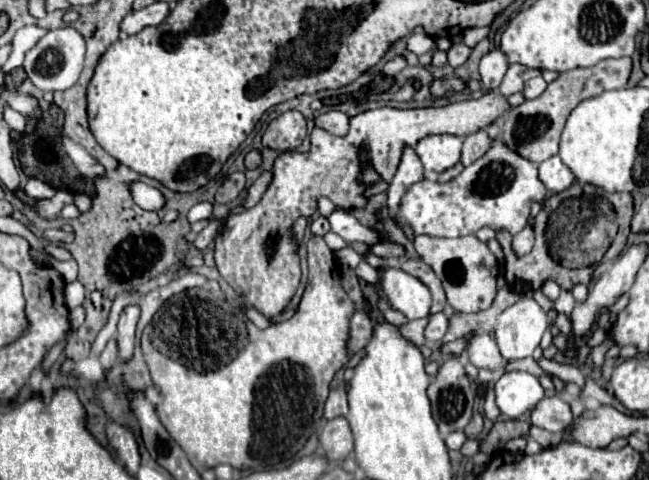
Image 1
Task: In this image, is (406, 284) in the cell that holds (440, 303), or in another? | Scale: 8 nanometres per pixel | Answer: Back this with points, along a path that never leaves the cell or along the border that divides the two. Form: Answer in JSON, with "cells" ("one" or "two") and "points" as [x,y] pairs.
{"cells":"two","points":[[400,265],[406,273],[416,277],[416,279],[420,279],[430,290],[433,303],[429,313]]}

